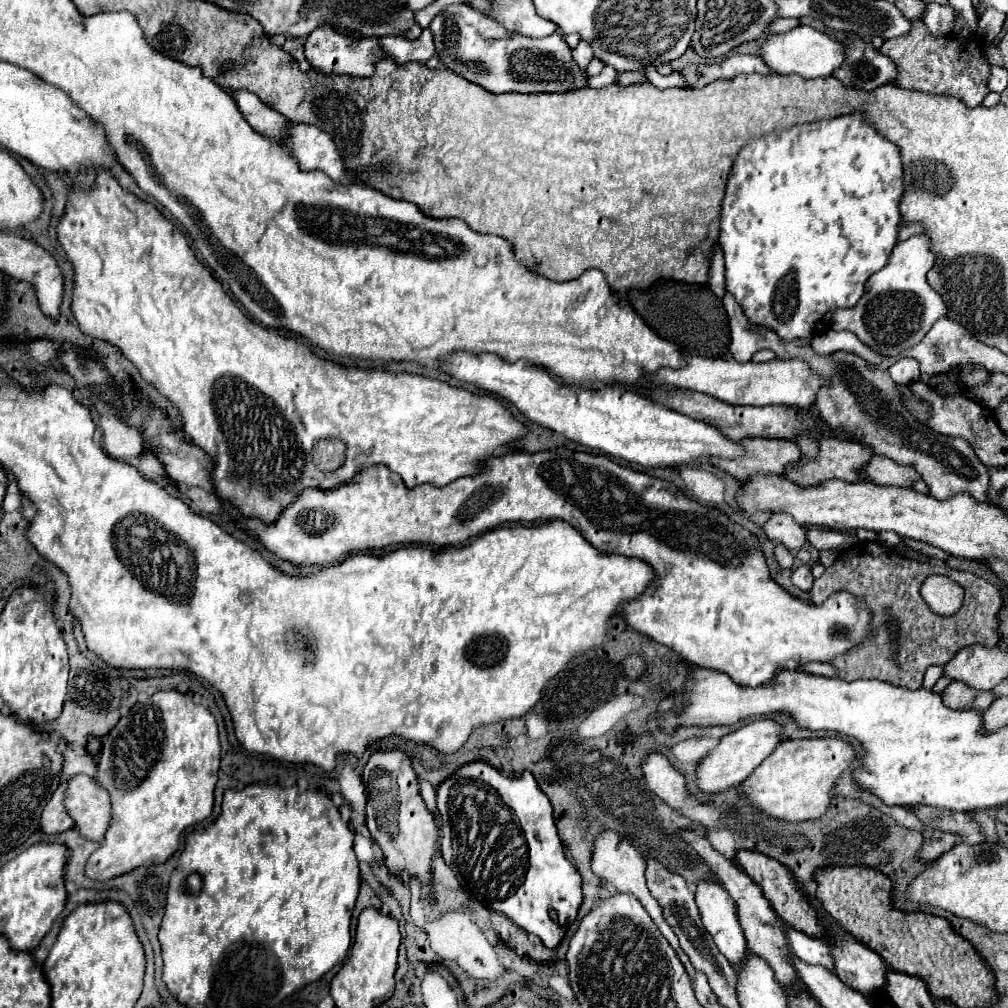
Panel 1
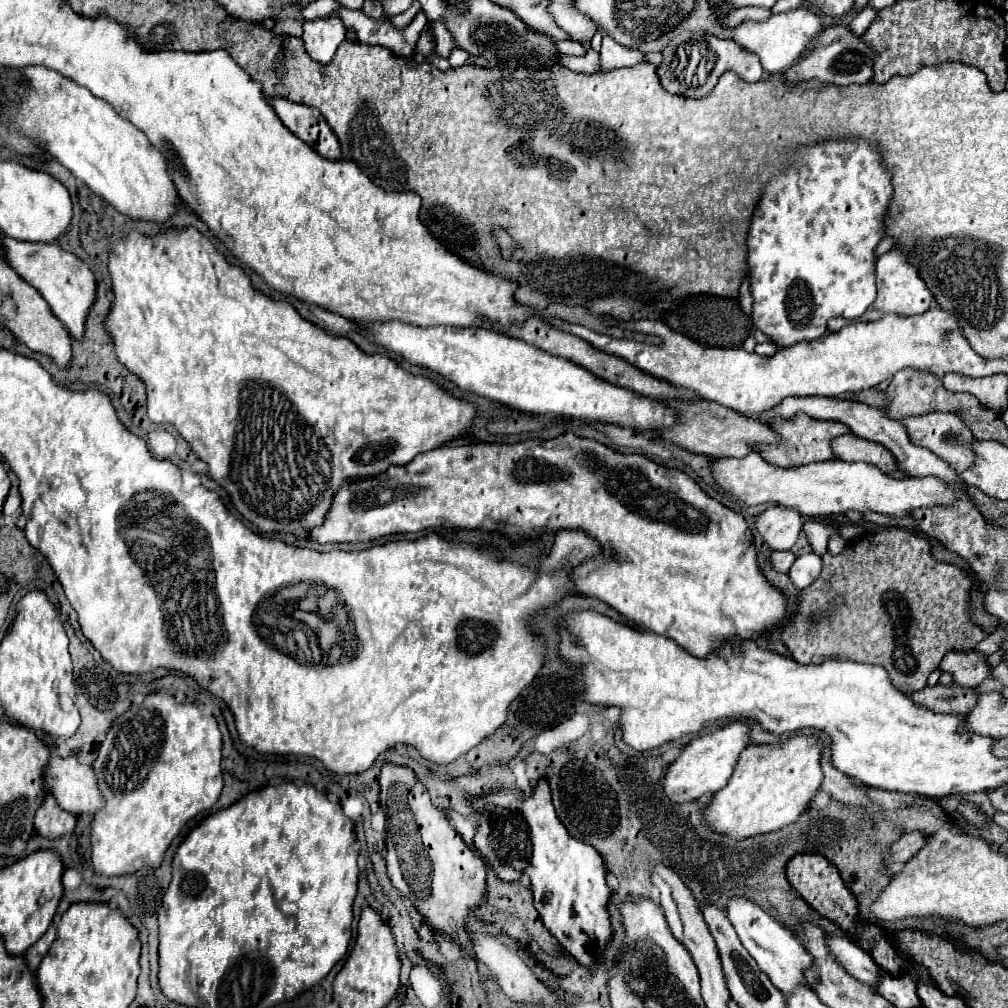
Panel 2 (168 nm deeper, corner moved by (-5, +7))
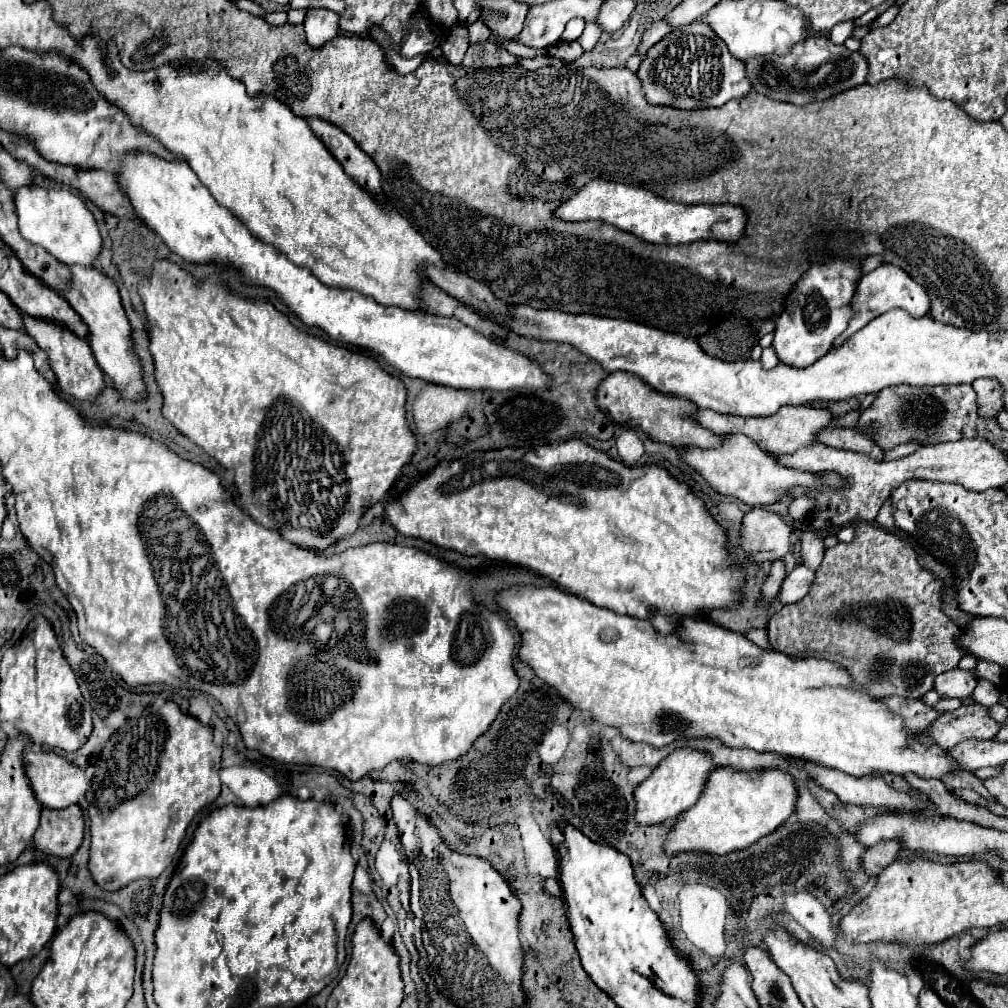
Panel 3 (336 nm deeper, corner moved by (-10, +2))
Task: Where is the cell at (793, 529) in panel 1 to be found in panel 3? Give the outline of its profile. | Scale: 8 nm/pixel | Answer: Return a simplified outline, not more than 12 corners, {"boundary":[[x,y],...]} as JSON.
{"boundary":[[765,508],[743,516],[741,548],[757,562],[791,548],[791,526]]}

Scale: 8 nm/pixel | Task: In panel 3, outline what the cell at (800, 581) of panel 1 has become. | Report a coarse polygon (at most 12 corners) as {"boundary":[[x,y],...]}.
{"boundary":[[793,568],[781,586],[781,604],[793,604],[809,594],[815,570]]}

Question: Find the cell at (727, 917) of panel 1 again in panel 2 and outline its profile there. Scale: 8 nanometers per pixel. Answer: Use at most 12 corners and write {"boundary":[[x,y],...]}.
{"boundary":[[728,901],[728,919],[786,997],[808,987],[814,957],[758,905]]}

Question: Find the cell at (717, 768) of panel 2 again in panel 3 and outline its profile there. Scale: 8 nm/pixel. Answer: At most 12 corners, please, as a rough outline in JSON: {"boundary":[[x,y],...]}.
{"boundary":[[695,748],[671,752],[635,790],[635,818],[679,818],[717,766]]}

